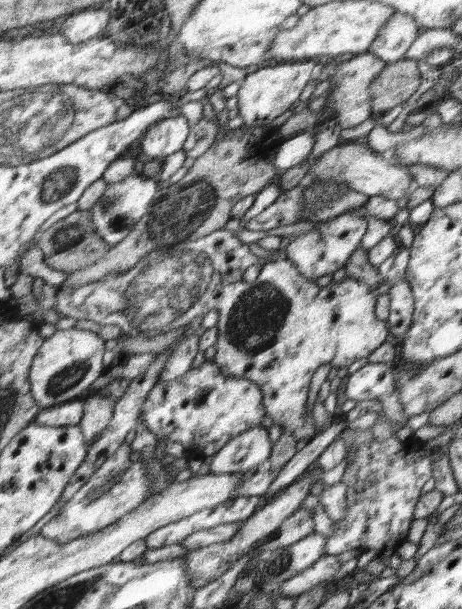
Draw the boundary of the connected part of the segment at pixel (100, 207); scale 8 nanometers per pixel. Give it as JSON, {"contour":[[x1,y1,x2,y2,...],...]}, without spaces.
{"contour":[[137,172,124,182,110,182,106,196,94,206,92,216,94,224,98,227,98,233,111,245,120,244,122,240,128,238,138,223,145,218,146,212,152,205,152,200,158,188,155,178,146,179]]}

